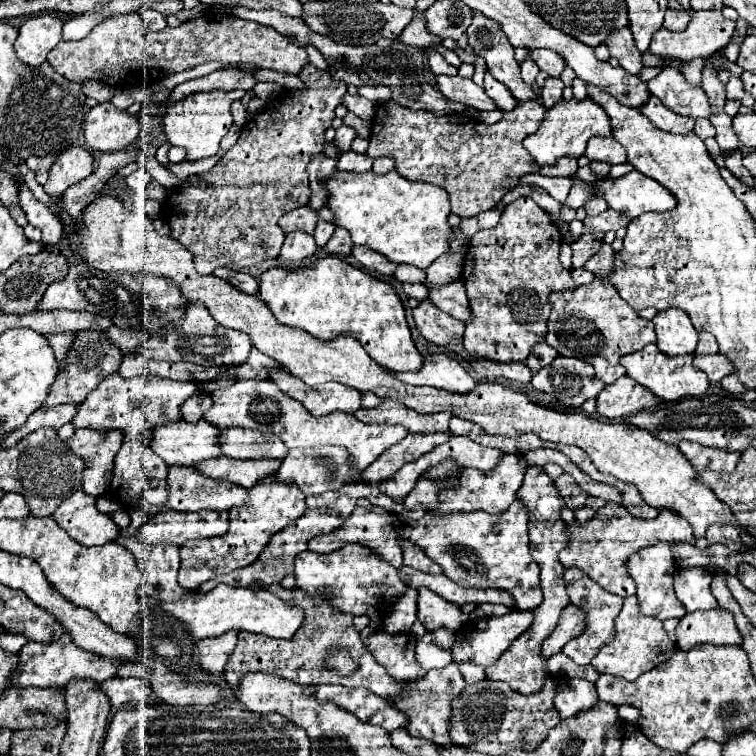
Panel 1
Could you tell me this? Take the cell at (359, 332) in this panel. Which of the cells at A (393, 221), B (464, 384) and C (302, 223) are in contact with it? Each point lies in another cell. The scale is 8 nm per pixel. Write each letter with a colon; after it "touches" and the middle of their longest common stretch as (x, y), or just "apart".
A: apart
B: touches (414, 371)
C: apart

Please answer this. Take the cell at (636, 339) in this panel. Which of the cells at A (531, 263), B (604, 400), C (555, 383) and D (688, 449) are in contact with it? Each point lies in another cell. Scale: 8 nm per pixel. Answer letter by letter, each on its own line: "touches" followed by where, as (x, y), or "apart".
A: touches (551, 308)
B: touches (616, 380)
C: touches (586, 362)
D: apart

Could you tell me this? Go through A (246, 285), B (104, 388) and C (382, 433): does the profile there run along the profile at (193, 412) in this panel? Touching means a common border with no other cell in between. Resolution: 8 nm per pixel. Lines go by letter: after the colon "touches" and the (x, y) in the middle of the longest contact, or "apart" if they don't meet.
A: apart
B: touches (184, 402)
C: touches (211, 406)

